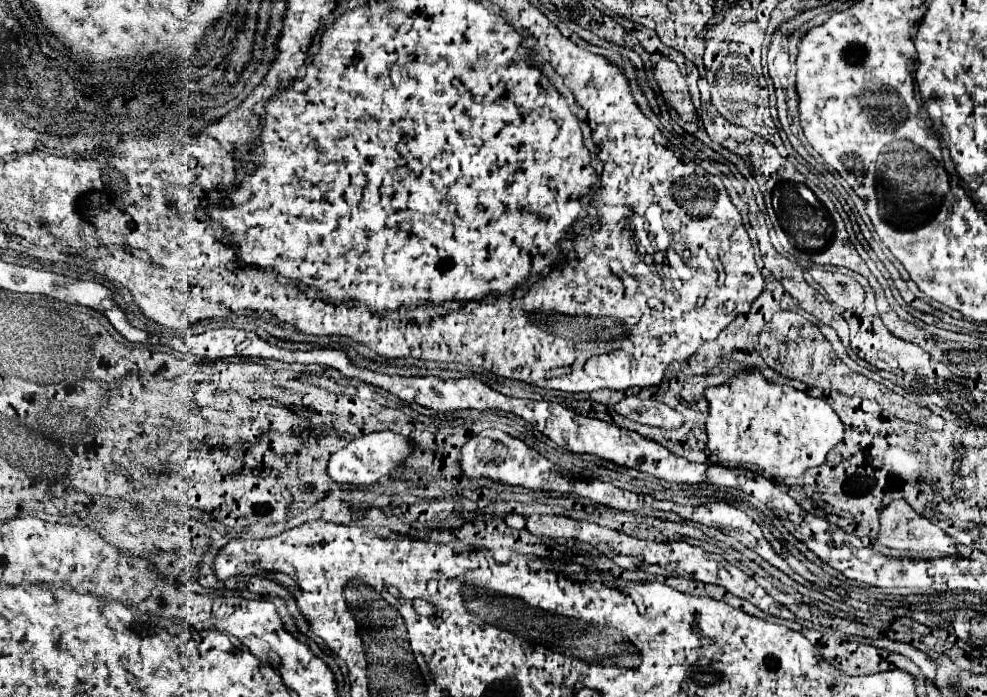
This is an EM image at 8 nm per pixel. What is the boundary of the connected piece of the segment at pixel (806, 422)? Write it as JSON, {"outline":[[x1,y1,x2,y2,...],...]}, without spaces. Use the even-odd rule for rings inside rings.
{"outline":[[760,371,732,377,728,383,710,387,706,391,710,403,710,415,706,421,708,447,722,461,732,465,758,465,762,471,774,477,798,477,810,467,818,467,826,461,826,453,844,437,844,425,832,407,824,399,810,397,804,391,796,391,788,385,768,383]]}

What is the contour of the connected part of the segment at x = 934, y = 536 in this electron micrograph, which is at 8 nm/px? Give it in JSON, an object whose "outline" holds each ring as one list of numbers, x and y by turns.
{"outline":[[892,501,888,507,882,509,880,513,880,533,878,533,878,541,886,547,896,547,896,549,906,549,912,553,936,553,938,557,944,555,958,555,954,541,936,525,932,525,926,517,918,515,906,501]]}

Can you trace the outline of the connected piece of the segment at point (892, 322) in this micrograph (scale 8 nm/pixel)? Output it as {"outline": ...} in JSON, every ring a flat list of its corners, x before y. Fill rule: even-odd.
{"outline":[[876,291,876,303,878,303,878,311,880,311,880,317,884,321,884,325,890,329,890,333,894,333,896,337,904,339,904,341,910,341,910,343,916,343,922,347,922,327,916,327,914,323,908,323,904,319,900,319,894,309,888,305,886,297,884,297,884,291]]}

